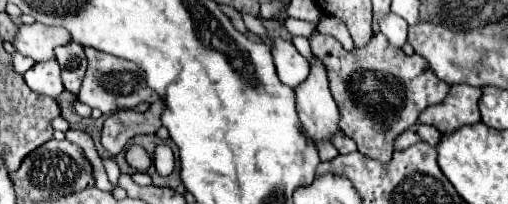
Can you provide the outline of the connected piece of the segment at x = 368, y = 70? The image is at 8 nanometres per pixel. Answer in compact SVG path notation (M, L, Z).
M317 30L309 36L309 42L311 42L313 54L325 64L331 94L341 110L339 126L341 126L343 134L349 136L351 140L355 140L361 154L375 158L379 162L391 160L395 138L417 122L419 112L423 112L431 104L439 104L447 96L449 86L433 74L427 60L423 60L419 54L407 56L403 50L391 50L387 46L387 38L383 38L383 34L375 34L369 44L365 44L363 48L353 48L353 50L345 50L333 36L319 34Z

